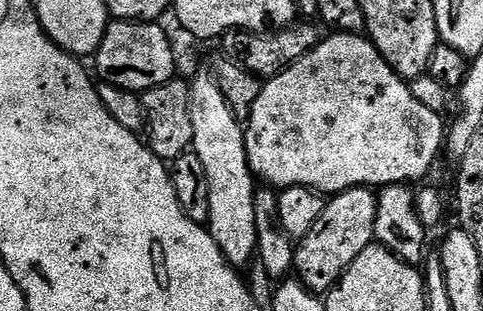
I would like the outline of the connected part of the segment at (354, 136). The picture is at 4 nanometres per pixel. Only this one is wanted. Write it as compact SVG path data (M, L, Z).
M332 32L325 35L319 44L310 50L298 62L294 62L284 72L271 77L261 87L258 102L254 102L254 110L244 124L244 141L246 142L246 158L252 167L253 176L259 178L265 185L277 190L285 188L310 188L321 194L335 194L345 192L347 188L361 186L383 186L386 184L408 184L412 180L420 180L432 168L436 155L442 152L446 144L446 120L439 112L430 110L430 106L422 106L418 98L414 98L409 81L397 74L382 58L382 54L375 48L367 35L355 32Z

